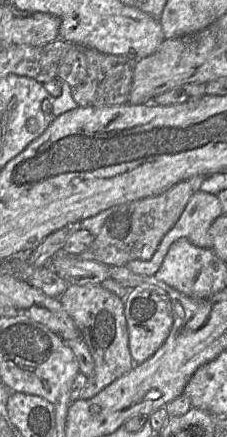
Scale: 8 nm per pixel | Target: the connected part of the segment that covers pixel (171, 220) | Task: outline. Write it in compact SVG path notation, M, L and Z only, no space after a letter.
M195 175L159 195L113 206L116 210L106 218L89 248L77 255L77 258L108 266L125 266L131 260L151 259L164 235L177 222L189 199L199 190L206 177Z

